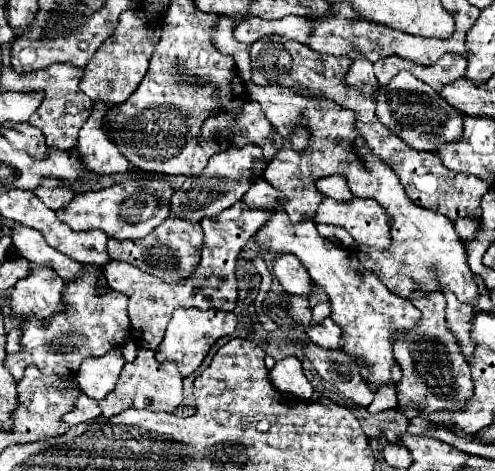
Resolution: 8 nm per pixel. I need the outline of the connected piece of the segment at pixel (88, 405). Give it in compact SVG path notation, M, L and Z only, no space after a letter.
M80 393L76 407L70 413L66 413L64 423L66 423L66 427L72 427L72 425L78 425L82 421L92 421L98 415L102 415L102 409L100 409L98 401L94 401L90 397L86 397L84 393Z

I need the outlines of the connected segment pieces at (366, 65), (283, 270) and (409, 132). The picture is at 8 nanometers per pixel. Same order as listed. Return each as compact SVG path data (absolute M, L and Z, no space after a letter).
M358 55L354 59L348 75L346 75L346 85L348 87L354 87L358 91L364 91L366 95L376 93L378 83L376 83L374 71L372 71L372 63L368 59L364 59L362 55Z
M290 253L278 255L274 259L274 275L286 293L300 295L300 297L312 295L310 279L306 279L306 267L298 261L296 255Z
M408 71L398 73L388 83L388 87L378 89L376 115L382 123L388 123L388 127L416 151L432 151L432 147L452 143L462 137L464 115L450 107L444 99L440 99L430 85L418 81Z

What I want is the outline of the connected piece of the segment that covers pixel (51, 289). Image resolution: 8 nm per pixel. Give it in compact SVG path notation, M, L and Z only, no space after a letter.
M30 263L30 275L14 285L12 311L18 317L36 315L48 319L52 313L62 309L62 287L64 281L54 275L54 269Z

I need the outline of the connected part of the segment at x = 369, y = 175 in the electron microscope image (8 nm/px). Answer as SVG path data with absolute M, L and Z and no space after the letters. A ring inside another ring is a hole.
M246 85L246 93L250 99L260 103L268 121L276 127L280 135L284 135L284 145L278 155L268 163L264 179L288 197L284 211L290 215L292 223L300 223L302 219L312 219L316 215L318 205L324 199L324 195L316 189L318 179L342 175L346 177L354 197L374 199L390 219L390 251L362 247L360 243L354 243L350 247L368 271L374 271L374 275L378 275L378 279L382 279L382 283L386 283L386 287L394 295L404 299L410 297L414 289L428 293L448 287L462 303L478 301L478 287L472 279L470 267L466 263L466 249L454 225L444 215L418 207L410 201L396 173L386 163L376 159L376 155L368 151L362 135L356 133L356 115L352 109L342 107L326 97L304 95L294 87L288 89L280 85ZM294 127L306 127L312 133L312 143L306 153L294 151L288 141L288 135L294 131ZM342 145L358 149L340 149Z

